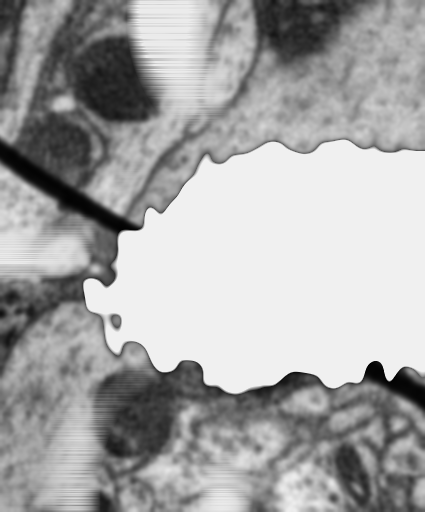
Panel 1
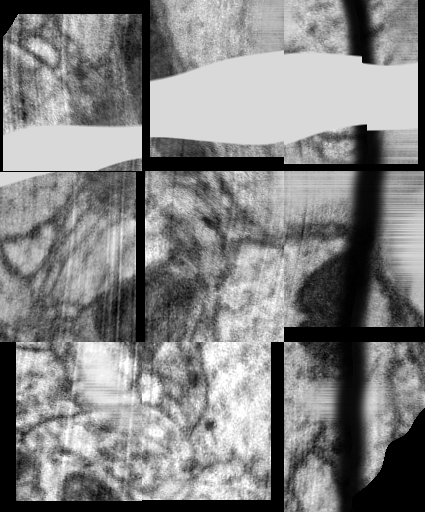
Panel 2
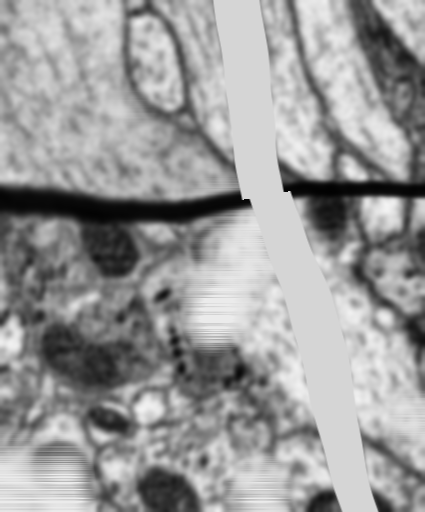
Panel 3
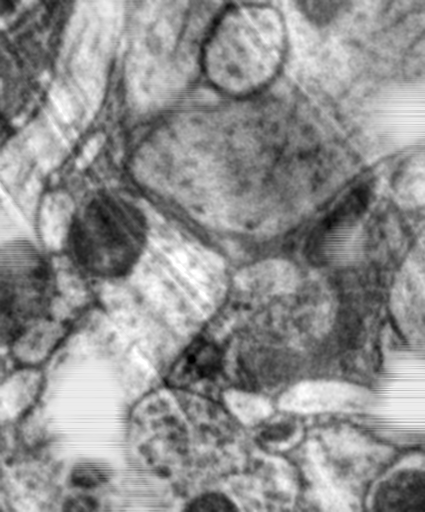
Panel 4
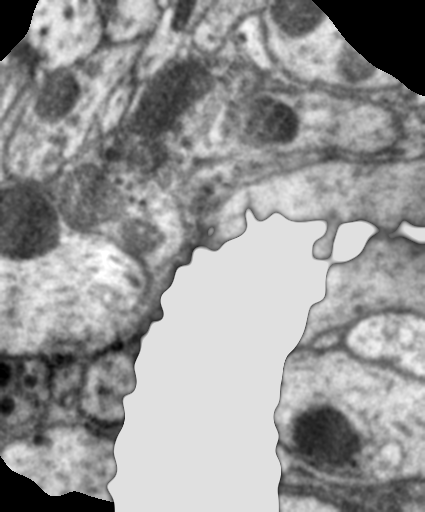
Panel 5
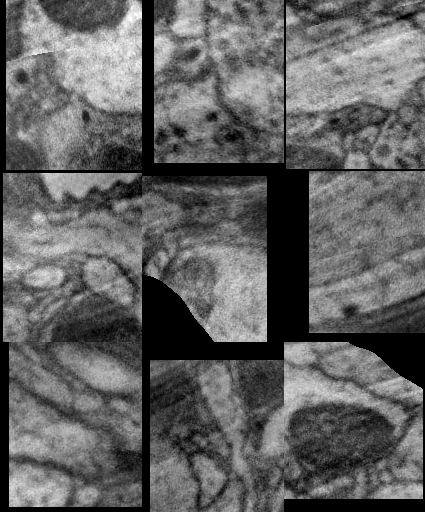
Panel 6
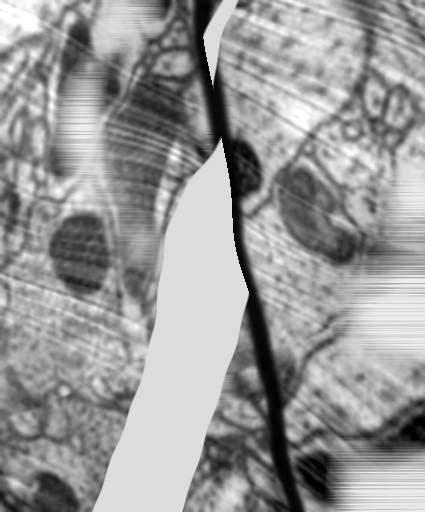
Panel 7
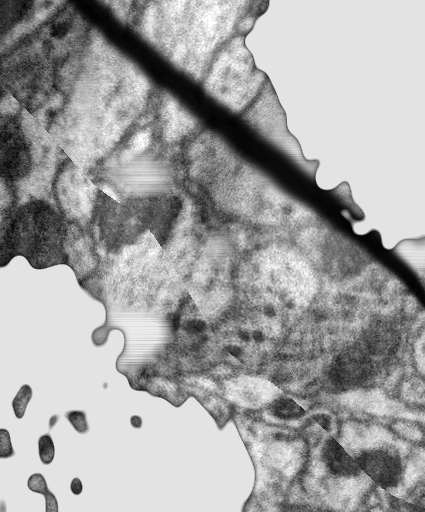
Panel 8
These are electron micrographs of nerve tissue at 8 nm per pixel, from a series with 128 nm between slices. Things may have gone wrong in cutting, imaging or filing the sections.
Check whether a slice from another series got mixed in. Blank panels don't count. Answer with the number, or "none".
7

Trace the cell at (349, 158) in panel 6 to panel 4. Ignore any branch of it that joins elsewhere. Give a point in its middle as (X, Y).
(249, 409)

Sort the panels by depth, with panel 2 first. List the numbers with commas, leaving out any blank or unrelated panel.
2, 6, 4, 8, 3, 5, 1

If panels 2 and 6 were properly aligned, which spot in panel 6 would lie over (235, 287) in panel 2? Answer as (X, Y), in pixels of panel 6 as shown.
(89, 94)

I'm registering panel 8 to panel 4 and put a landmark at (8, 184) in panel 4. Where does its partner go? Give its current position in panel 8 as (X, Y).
(25, 143)

